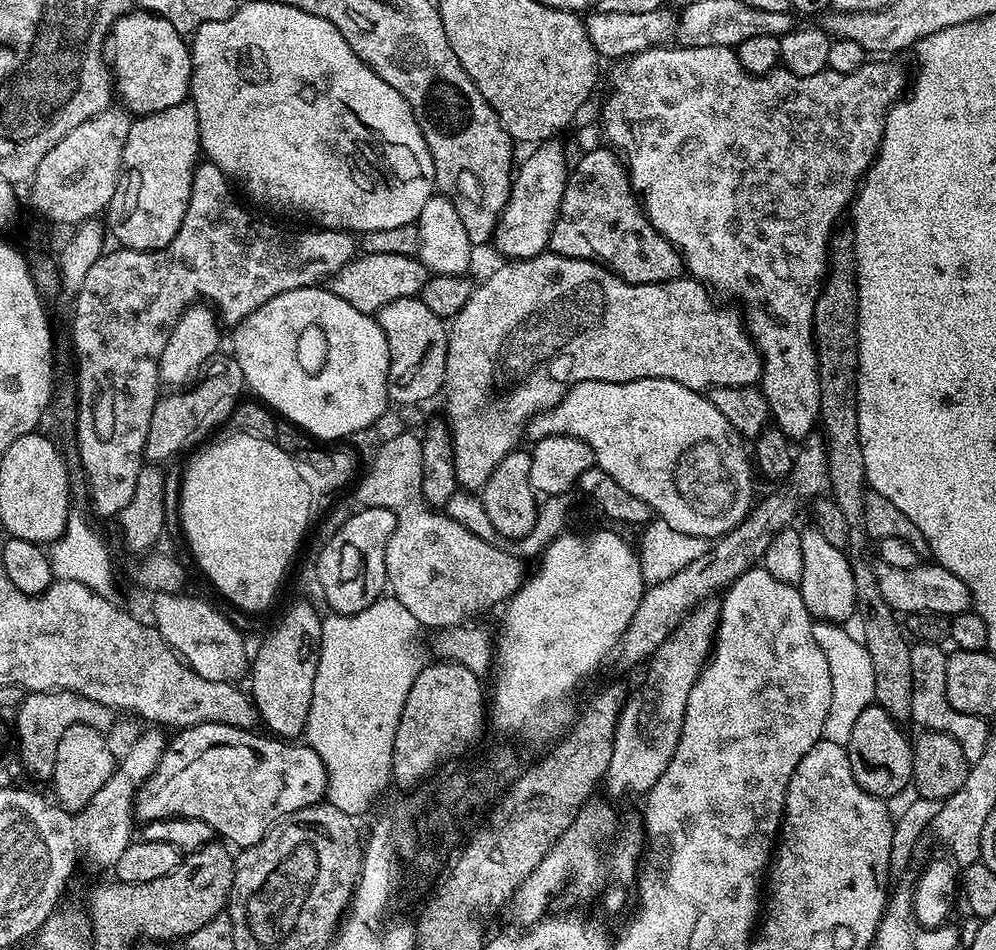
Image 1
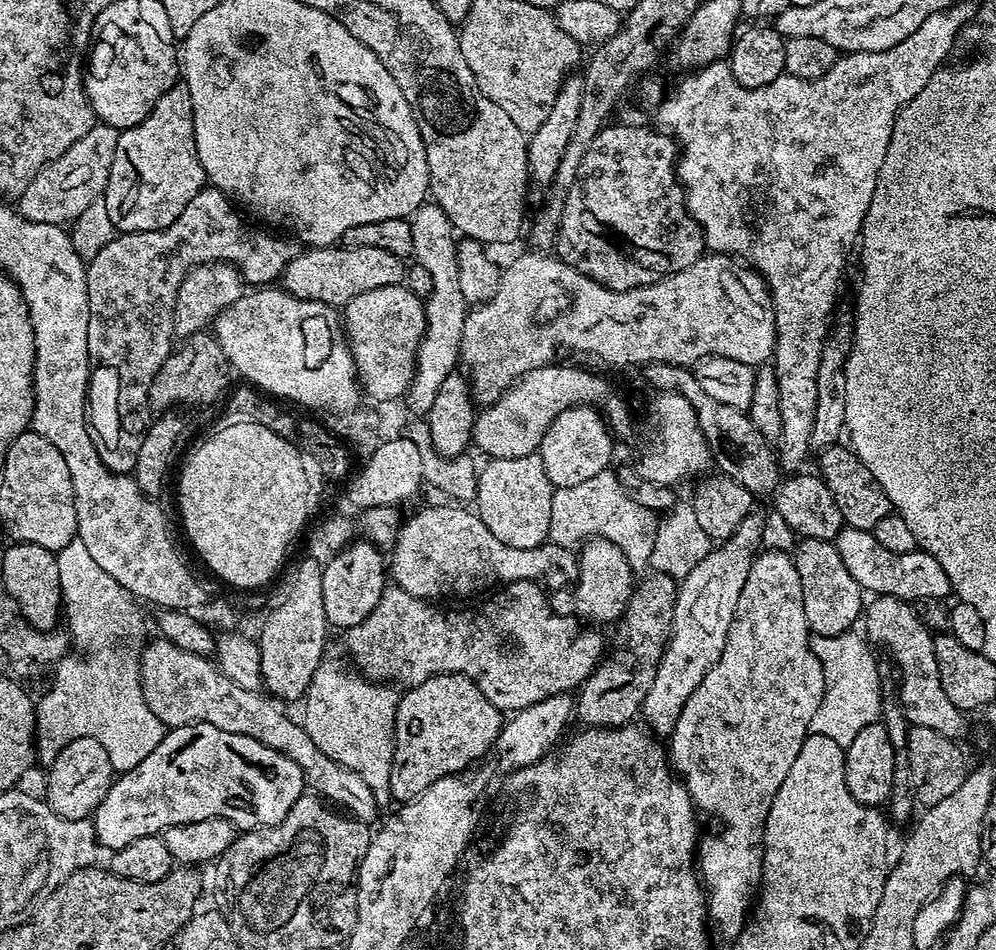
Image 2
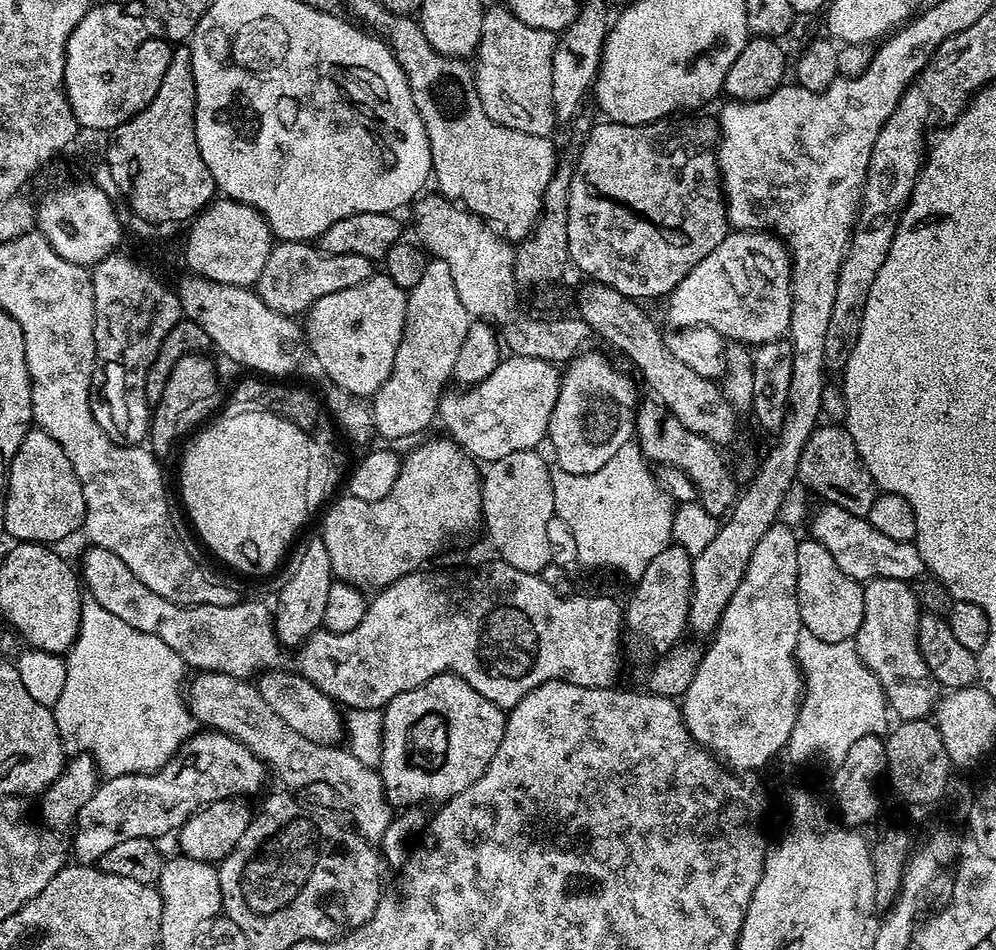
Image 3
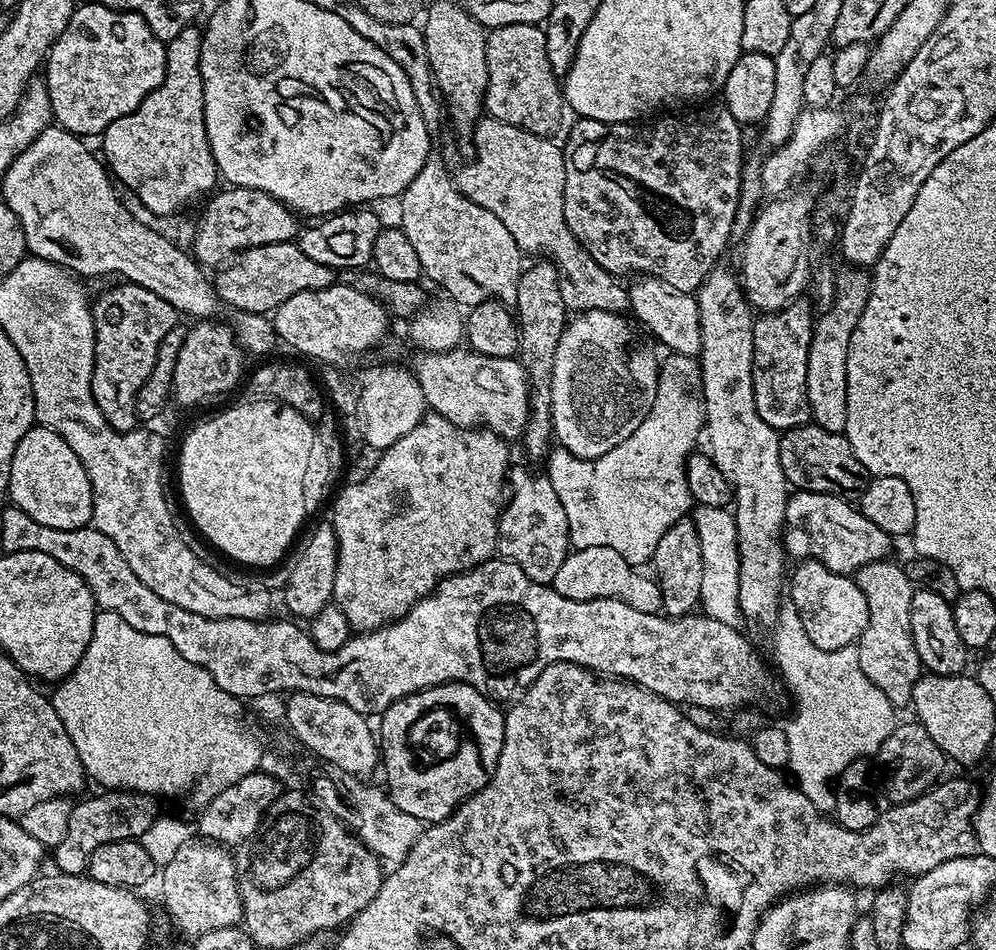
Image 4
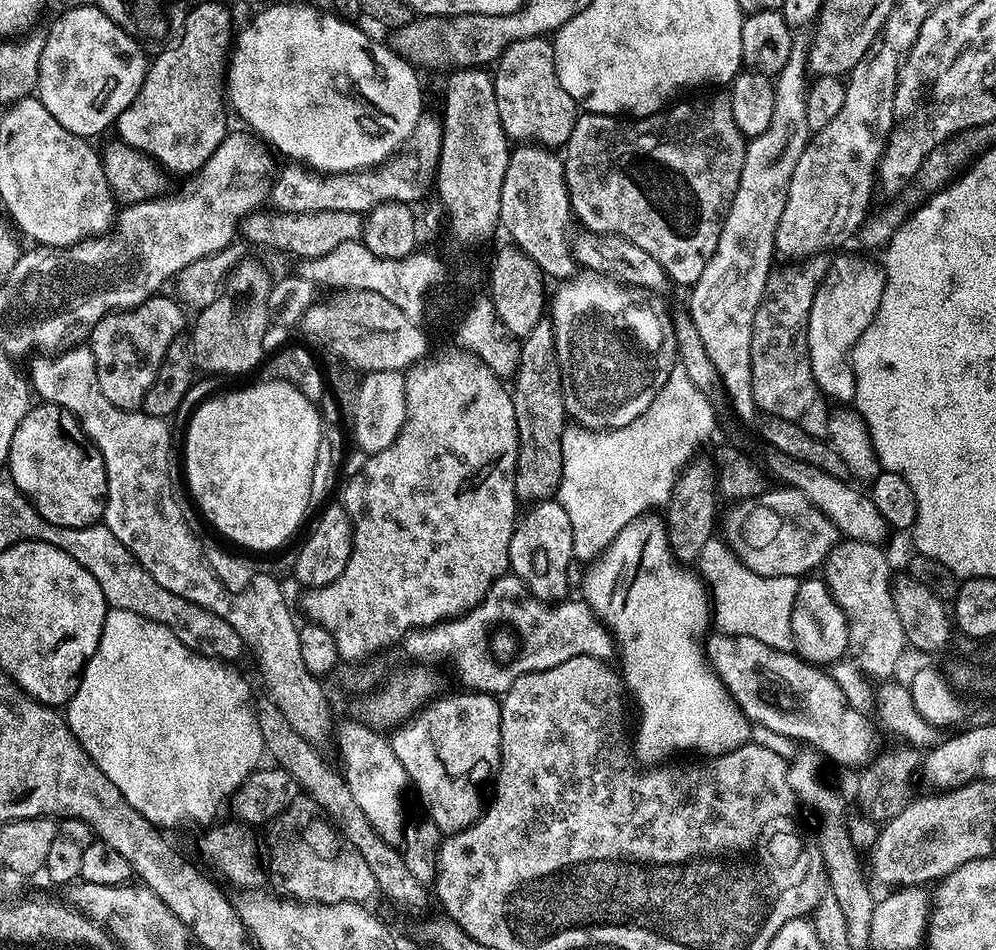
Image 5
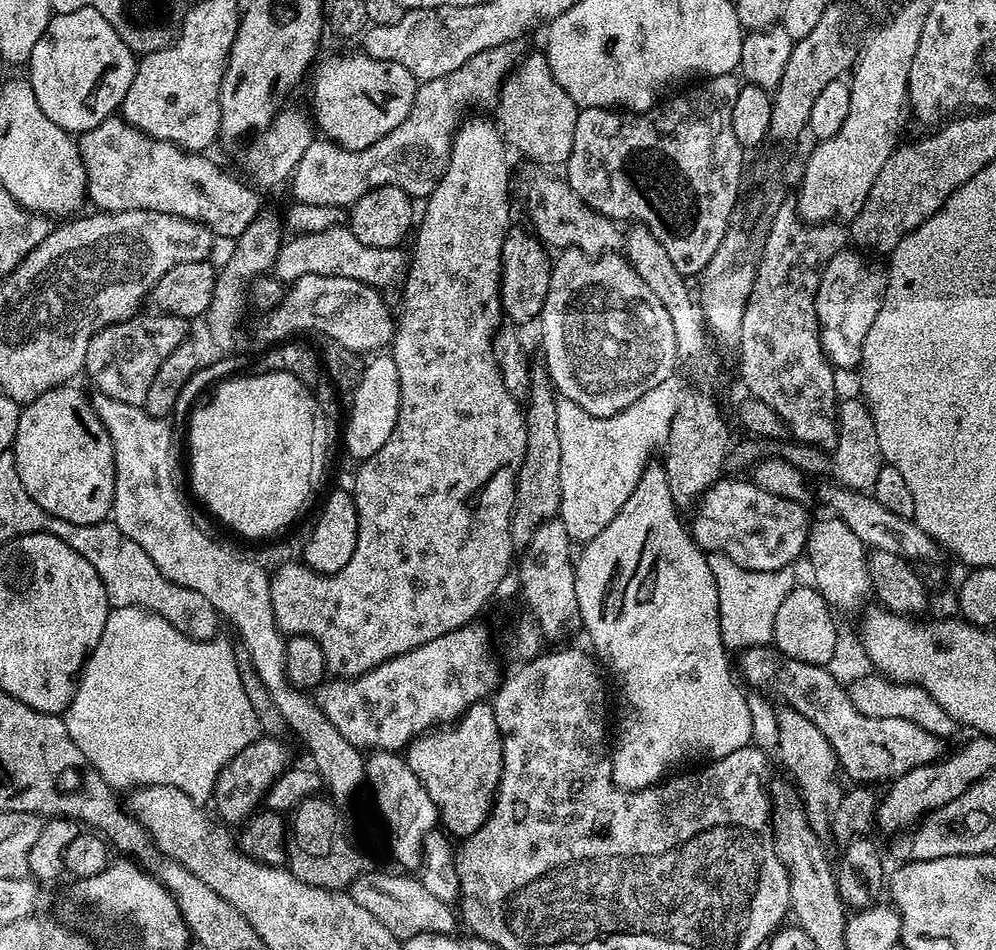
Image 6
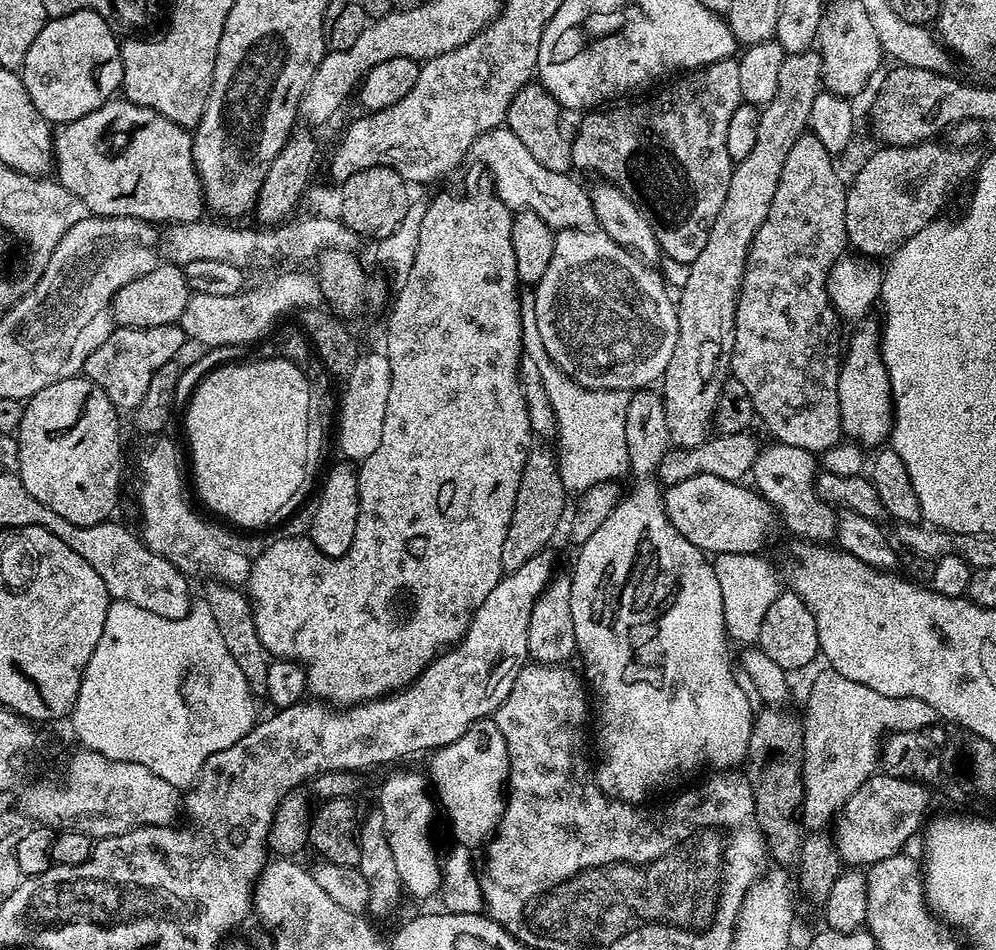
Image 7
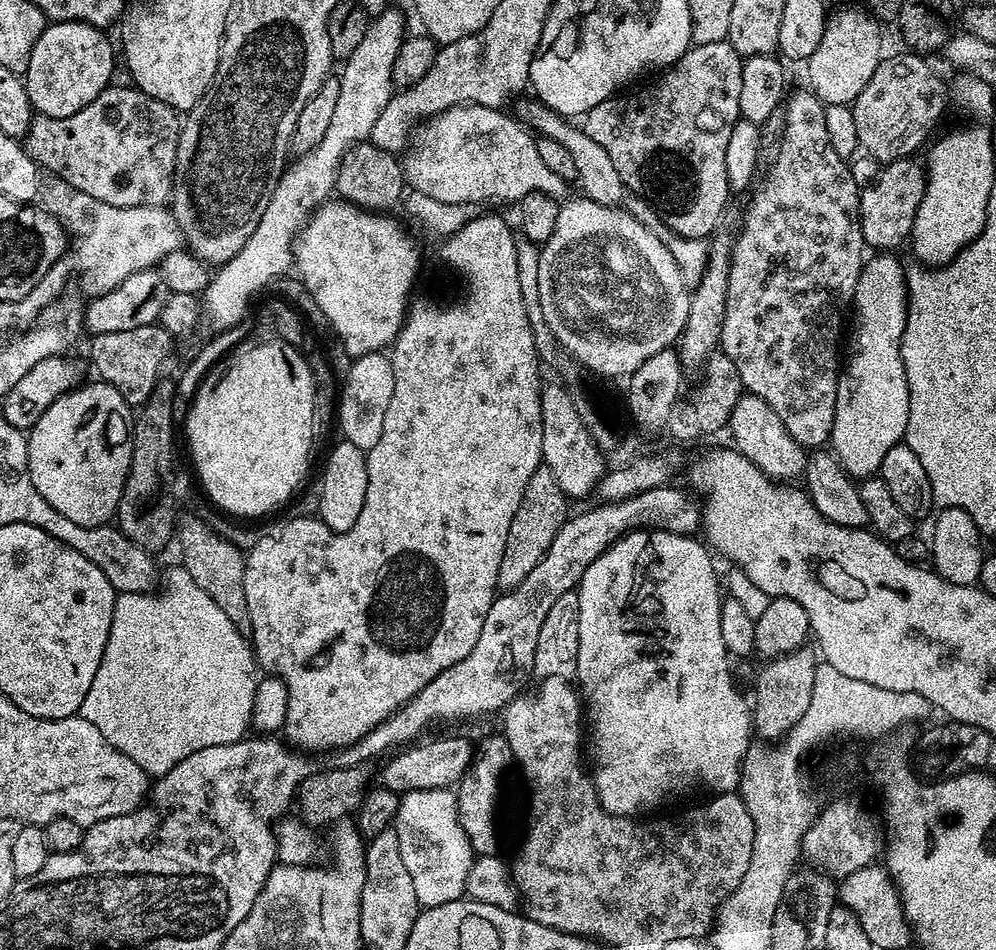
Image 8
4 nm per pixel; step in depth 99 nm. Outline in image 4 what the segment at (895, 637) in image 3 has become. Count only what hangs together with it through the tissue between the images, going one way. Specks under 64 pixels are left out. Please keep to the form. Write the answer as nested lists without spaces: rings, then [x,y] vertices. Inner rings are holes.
[[[891,559],[875,560],[854,573],[855,582],[862,594],[866,594],[868,603],[868,625],[855,649],[862,674],[866,674],[866,678],[870,678],[870,682],[890,698],[893,708],[903,710],[912,703],[914,686],[922,675],[922,665],[910,634],[910,602],[914,585],[903,567],[892,563]]]

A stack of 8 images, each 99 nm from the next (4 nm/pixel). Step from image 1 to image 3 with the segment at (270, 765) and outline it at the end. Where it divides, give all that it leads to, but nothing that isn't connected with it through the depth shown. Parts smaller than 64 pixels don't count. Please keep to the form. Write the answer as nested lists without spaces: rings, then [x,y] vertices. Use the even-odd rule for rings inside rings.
[[[200,730],[184,743],[176,754],[156,772],[139,772],[125,776],[109,776],[94,790],[94,798],[82,806],[74,831],[71,833],[70,852],[75,863],[95,865],[114,846],[130,838],[161,838],[167,832],[175,833],[199,808],[219,800],[249,798],[264,784],[266,765],[242,742],[225,732]]]

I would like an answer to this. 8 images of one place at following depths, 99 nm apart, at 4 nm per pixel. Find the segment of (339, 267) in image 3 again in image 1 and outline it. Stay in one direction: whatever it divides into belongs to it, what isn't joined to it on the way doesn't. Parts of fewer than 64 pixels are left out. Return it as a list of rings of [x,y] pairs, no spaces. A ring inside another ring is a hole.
[[[364,252],[357,254],[353,260],[346,262],[346,266],[342,266],[333,276],[328,277],[326,287],[328,291],[338,294],[342,302],[350,302],[354,310],[376,314],[398,298],[419,297],[429,275],[427,266],[416,256]]]

